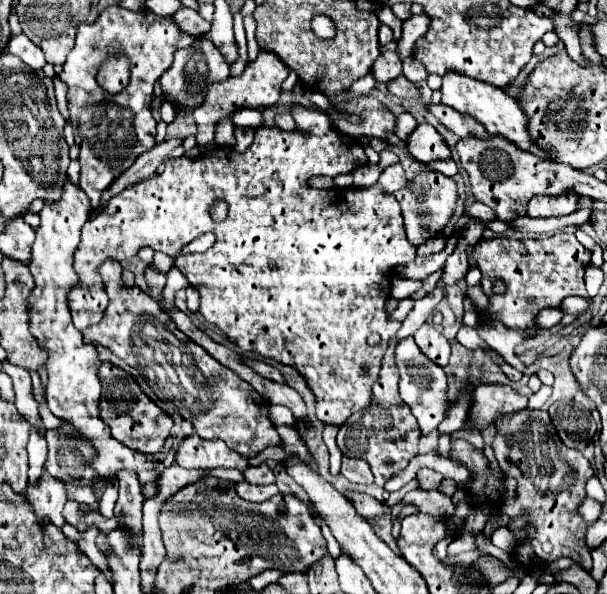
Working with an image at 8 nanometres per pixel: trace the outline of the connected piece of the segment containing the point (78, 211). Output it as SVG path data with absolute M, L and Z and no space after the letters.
M69 177L63 185L63 199L55 203L45 203L39 211L41 225L35 229L35 243L31 249L31 275L35 279L35 287L27 295L27 313L29 313L29 329L39 339L39 343L49 351L49 359L45 363L49 373L47 385L47 401L53 415L59 419L69 419L77 431L89 437L97 449L97 457L93 459L93 469L101 475L115 475L117 469L129 469L137 475L141 471L153 469L151 461L137 451L127 449L117 439L111 437L109 427L99 417L99 399L101 399L101 381L97 375L99 369L99 353L93 343L85 343L81 331L71 321L71 309L67 303L67 295L71 289L79 285L79 275L75 275L73 255L79 245L79 231L83 223L89 219L89 199L87 193L77 187Z

